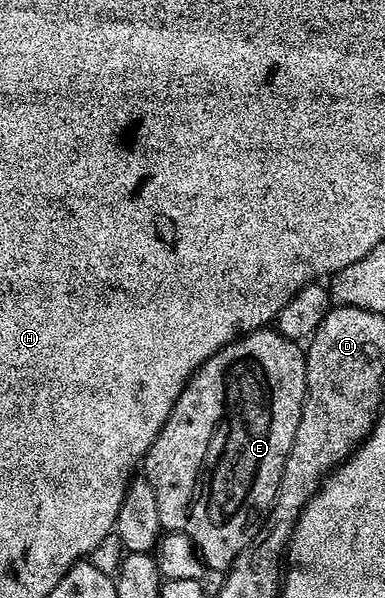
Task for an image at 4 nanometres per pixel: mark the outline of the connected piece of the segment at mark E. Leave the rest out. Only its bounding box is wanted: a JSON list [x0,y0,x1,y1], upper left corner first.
[143,328,305,572]

